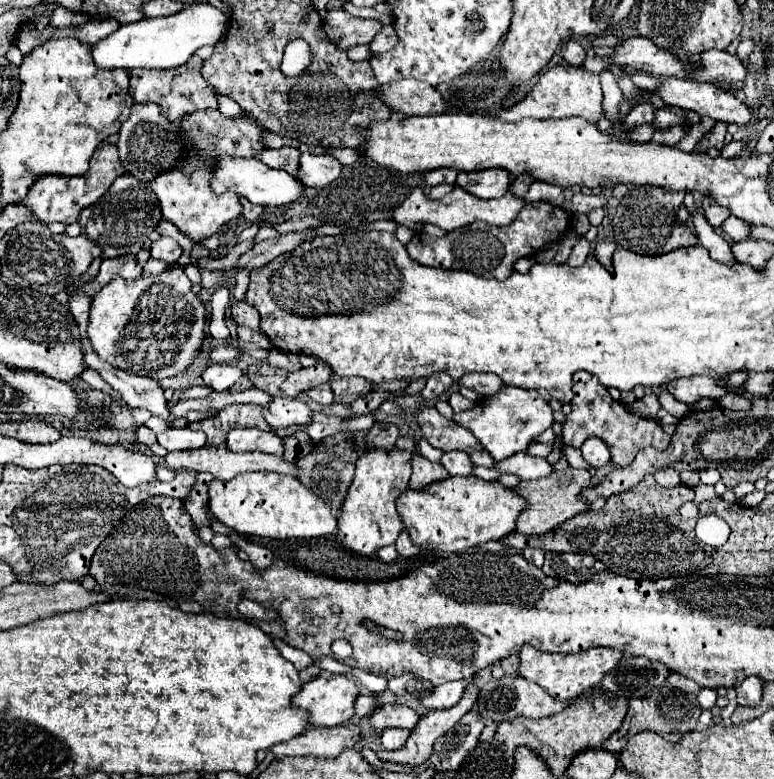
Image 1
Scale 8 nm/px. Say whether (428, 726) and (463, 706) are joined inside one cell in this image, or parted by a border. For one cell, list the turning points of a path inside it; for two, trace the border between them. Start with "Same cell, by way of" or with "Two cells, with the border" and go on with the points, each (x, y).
Same cell, by way of (438, 717)

